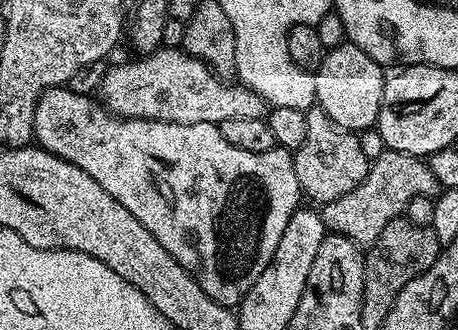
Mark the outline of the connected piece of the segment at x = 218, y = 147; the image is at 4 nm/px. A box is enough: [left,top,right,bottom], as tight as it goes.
[33,86,302,309]

